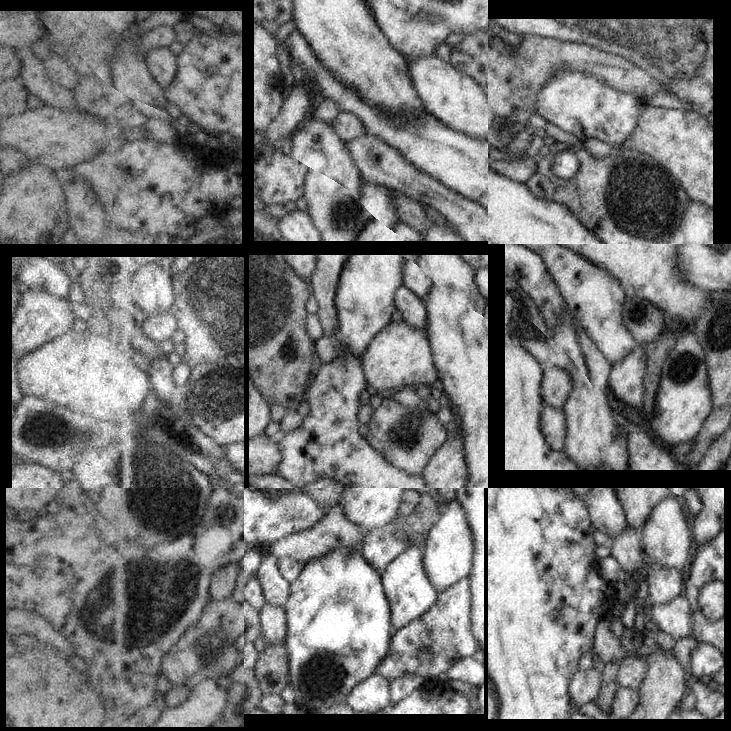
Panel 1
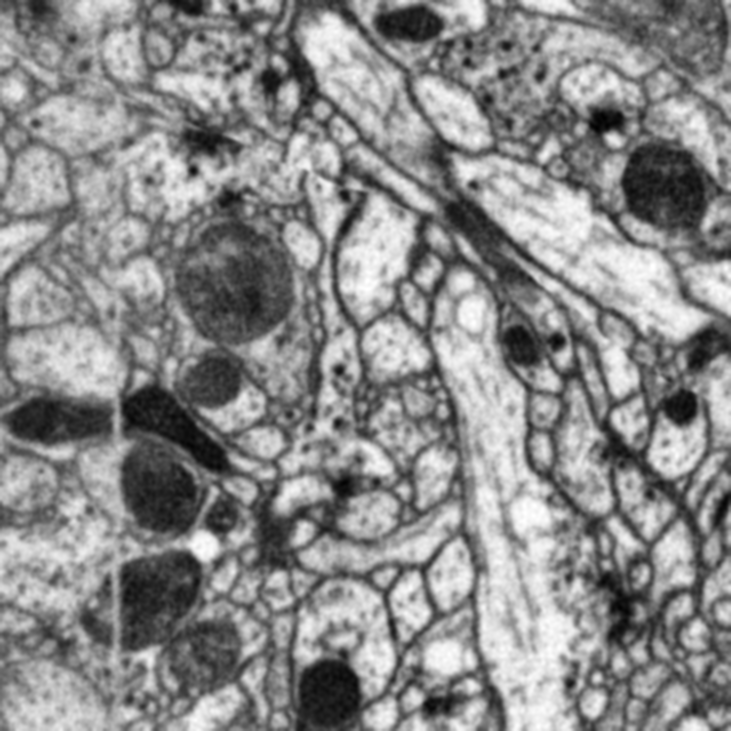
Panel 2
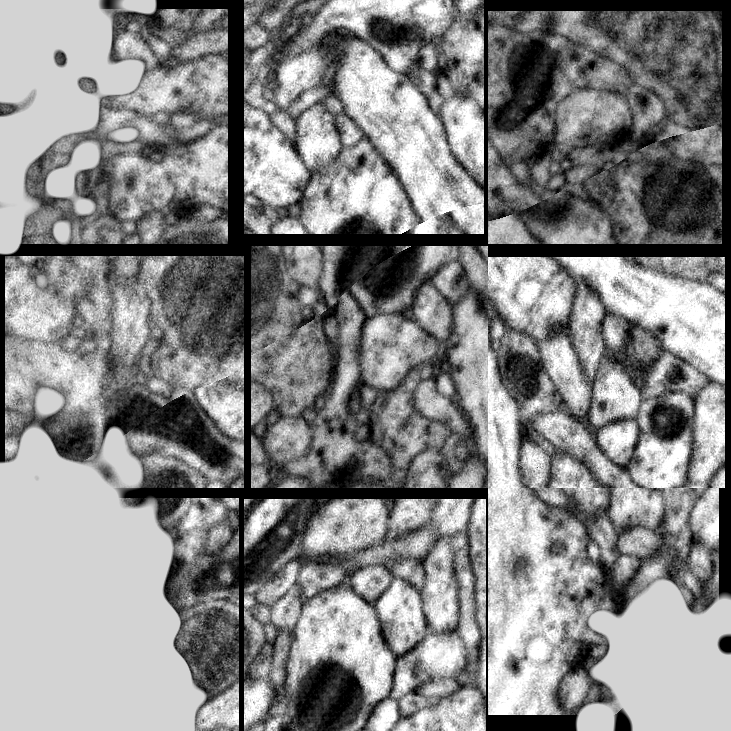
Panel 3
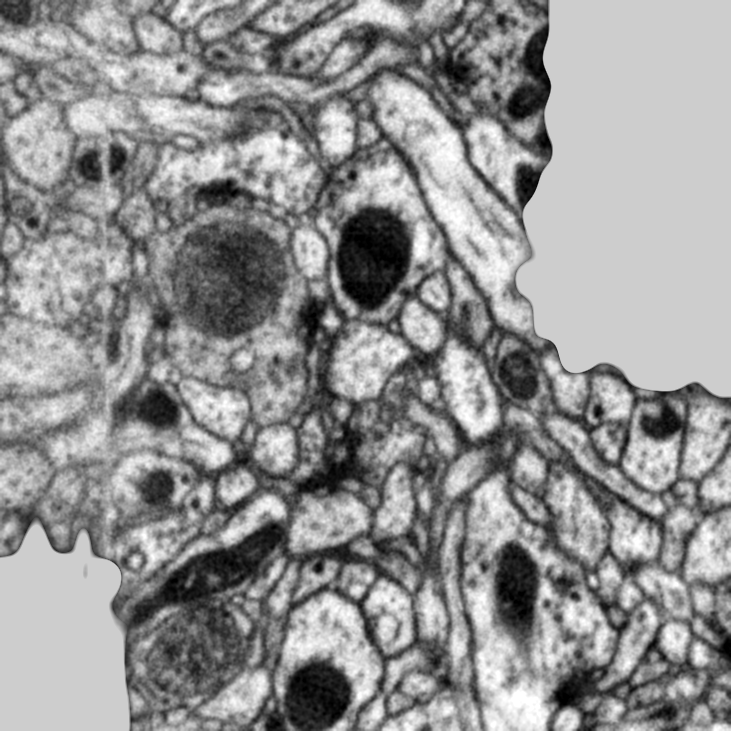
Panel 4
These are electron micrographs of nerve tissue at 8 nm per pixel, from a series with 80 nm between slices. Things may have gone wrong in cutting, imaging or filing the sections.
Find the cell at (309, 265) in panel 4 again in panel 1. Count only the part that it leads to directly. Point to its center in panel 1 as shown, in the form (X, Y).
(299, 229)

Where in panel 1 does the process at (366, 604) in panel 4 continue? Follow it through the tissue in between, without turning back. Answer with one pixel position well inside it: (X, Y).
(411, 592)

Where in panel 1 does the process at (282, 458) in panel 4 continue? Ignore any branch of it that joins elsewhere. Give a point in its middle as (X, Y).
(262, 455)

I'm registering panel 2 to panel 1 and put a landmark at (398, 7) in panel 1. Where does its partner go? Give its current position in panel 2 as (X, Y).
(386, 11)

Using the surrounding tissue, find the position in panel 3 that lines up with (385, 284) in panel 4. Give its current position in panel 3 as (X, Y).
(404, 280)

